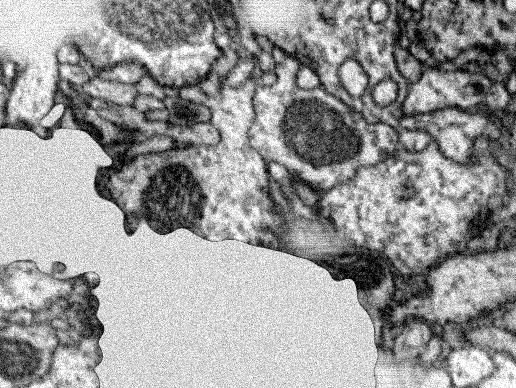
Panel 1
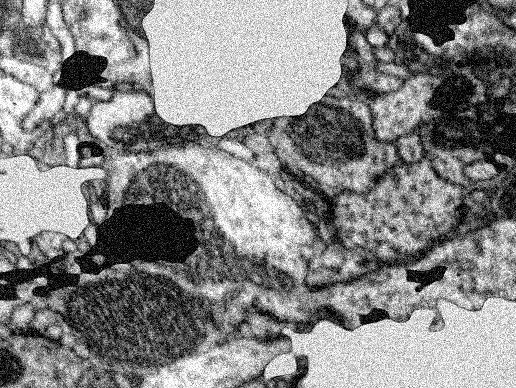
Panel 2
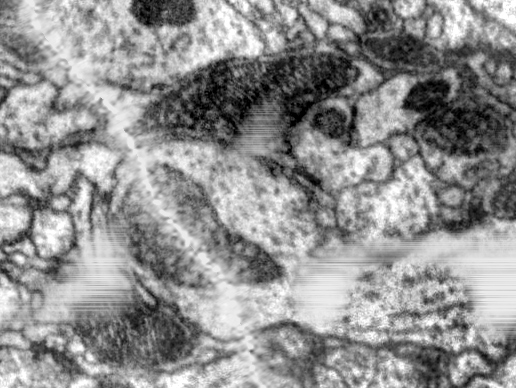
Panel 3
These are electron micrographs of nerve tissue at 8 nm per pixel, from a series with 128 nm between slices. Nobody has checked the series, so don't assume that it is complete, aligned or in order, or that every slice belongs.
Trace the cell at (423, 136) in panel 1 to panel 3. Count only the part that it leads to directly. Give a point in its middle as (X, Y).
(403, 147)

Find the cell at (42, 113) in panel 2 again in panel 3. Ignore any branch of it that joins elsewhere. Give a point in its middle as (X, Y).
(70, 96)

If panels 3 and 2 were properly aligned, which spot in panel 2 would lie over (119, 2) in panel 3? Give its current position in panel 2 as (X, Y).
(123, 9)

